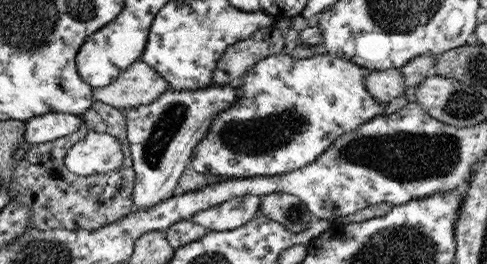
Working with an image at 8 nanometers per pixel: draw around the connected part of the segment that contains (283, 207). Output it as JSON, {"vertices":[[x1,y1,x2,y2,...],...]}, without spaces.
{"vertices":[[290,194,262,196,260,211,296,233,307,230,314,219,306,205,297,196]]}

